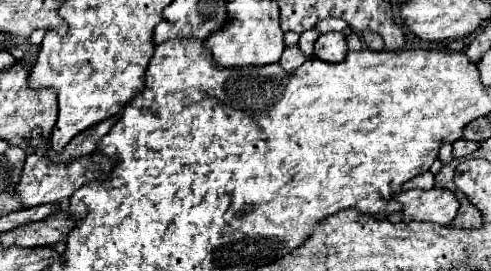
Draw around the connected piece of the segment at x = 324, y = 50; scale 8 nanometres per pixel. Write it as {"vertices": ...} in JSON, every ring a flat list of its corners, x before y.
{"vertices":[[342,32,322,34,314,46,314,54,320,60,330,62,330,64,342,62,346,58,346,52,348,52,348,46,346,46,346,36]]}

